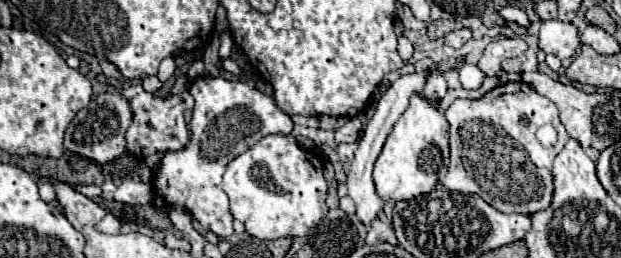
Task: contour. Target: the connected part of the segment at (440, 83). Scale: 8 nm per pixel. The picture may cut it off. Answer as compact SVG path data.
M434 74L434 78L430 78L430 82L426 82L424 96L430 102L440 102L446 96L446 80L442 74Z

